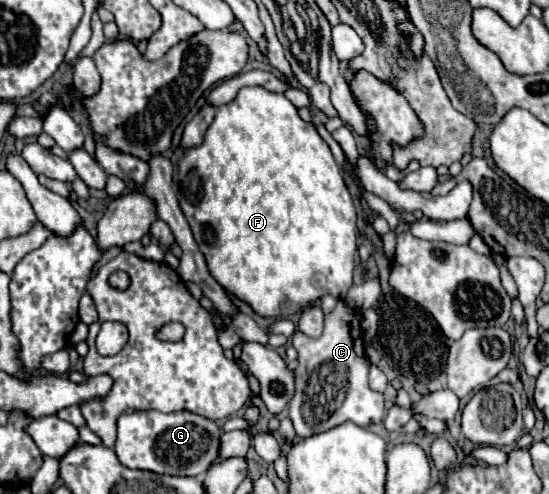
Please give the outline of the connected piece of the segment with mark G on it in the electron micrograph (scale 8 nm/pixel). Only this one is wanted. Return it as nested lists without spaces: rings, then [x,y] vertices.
[[[158,410],[132,412],[132,414],[124,412],[118,420],[118,440],[114,452],[118,460],[128,468],[150,470],[156,474],[170,474],[170,476],[200,476],[206,474],[210,466],[220,458],[220,434],[222,430],[218,428],[216,422],[188,410],[168,412],[168,414]]]

